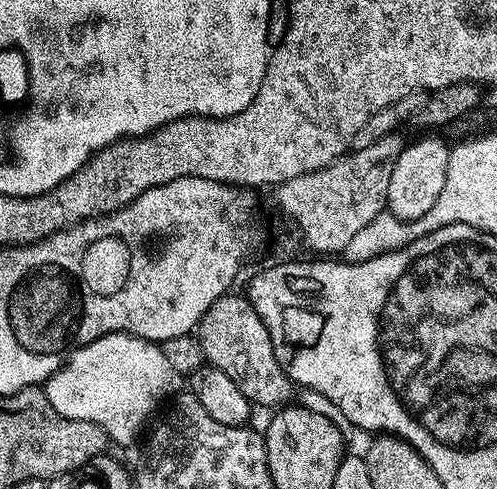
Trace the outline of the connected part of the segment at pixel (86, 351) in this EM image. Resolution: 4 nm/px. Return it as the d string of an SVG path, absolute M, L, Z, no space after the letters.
M107 334L88 346L82 346L64 361L63 367L52 374L45 383L47 399L57 412L73 420L85 420L102 426L108 439L119 446L131 446L139 438L139 429L147 422L147 417L158 408L159 402L166 403L184 389L185 378L169 360L165 360L162 345L136 338L134 334Z

